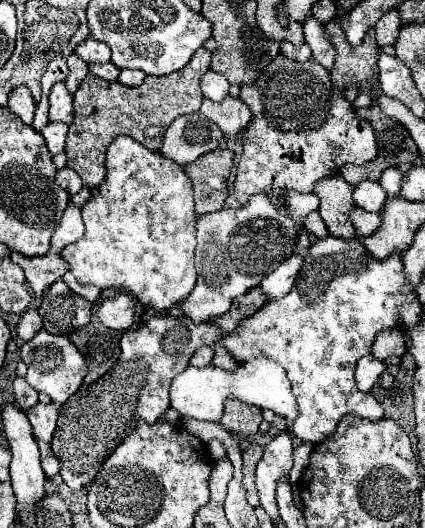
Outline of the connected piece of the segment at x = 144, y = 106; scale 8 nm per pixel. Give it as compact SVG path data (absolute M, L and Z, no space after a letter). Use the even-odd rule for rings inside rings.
M89 36L75 48L75 54L69 56L69 76L65 78L67 90L75 94L73 96L75 120L67 132L65 154L67 154L67 166L73 168L81 176L83 186L87 188L97 188L105 180L105 174L107 174L105 152L117 136L123 136L123 134L131 136L137 142L145 142L145 148L159 152L161 142L163 142L163 132L169 128L169 124L177 116L195 114L201 108L203 94L199 88L199 80L209 70L209 64L211 64L211 52L205 48L199 48L183 70L167 74L167 76L159 76L159 78L147 76L141 86L133 86L133 88L123 86L119 82L101 80L89 72L87 64L111 60L111 50L107 44Z

